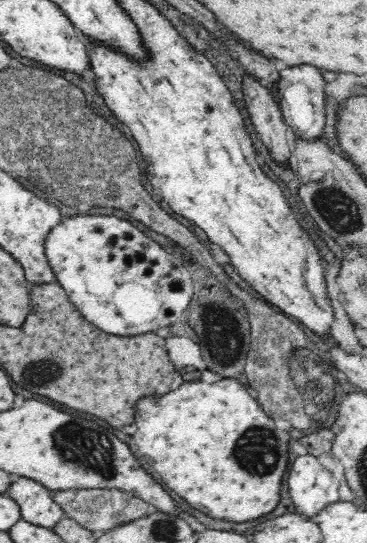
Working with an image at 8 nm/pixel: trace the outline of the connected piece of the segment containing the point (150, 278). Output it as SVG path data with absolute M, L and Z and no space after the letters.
M110 211L62 219L44 238L44 251L76 309L112 335L140 335L178 323L194 293L190 274L177 256Z

